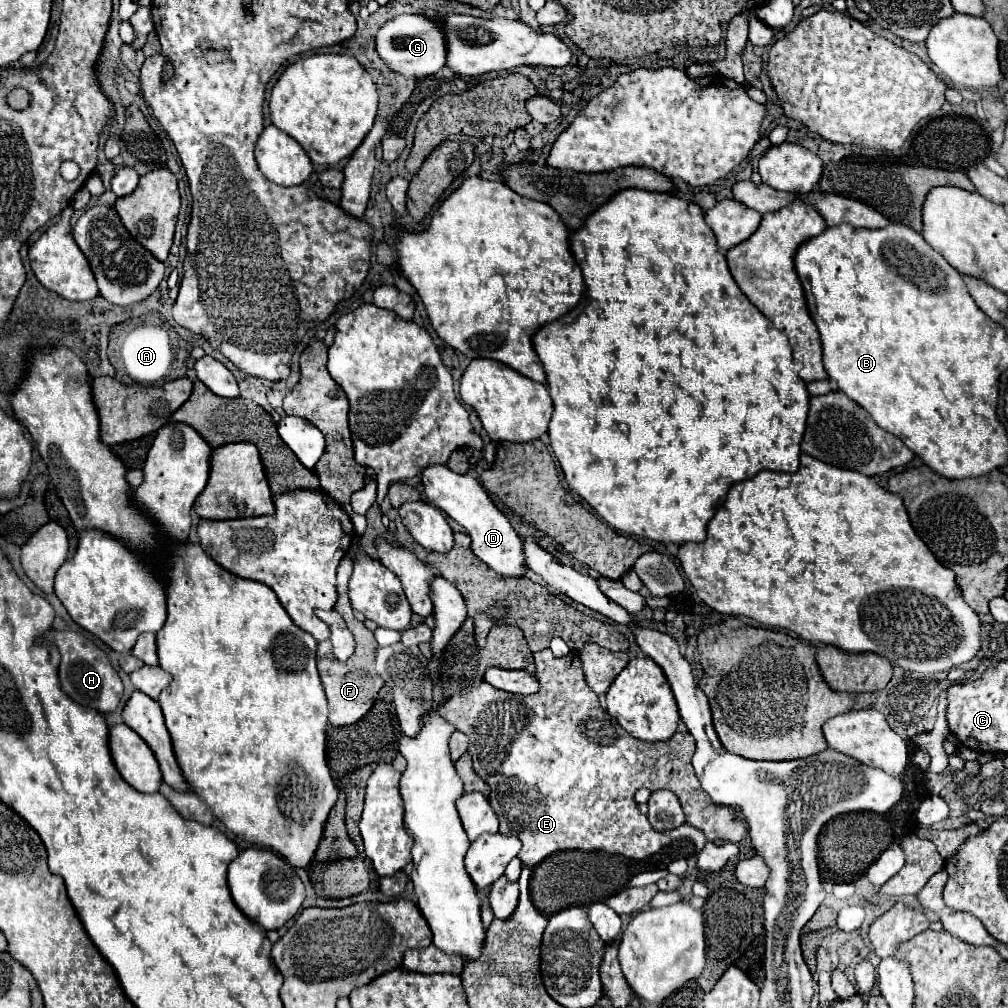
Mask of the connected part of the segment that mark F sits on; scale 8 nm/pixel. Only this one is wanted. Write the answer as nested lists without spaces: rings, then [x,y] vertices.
[[[346,555],[338,565],[338,601],[336,601],[334,609],[342,613],[347,627],[352,631],[356,639],[356,651],[346,663],[340,663],[340,661],[336,661],[336,657],[332,653],[332,645],[318,645],[318,671],[320,671],[320,679],[322,679],[322,685],[324,685],[324,691],[328,697],[328,705],[330,705],[330,723],[336,727],[356,723],[374,705],[376,695],[384,683],[382,677],[376,673],[376,665],[374,665],[374,653],[378,649],[378,643],[376,643],[372,631],[363,622],[356,619],[352,613],[352,605],[348,599],[350,575],[352,575],[352,559]]]

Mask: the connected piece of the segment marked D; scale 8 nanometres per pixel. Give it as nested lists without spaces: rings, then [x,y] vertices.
[[[432,465],[430,469],[424,469],[422,473],[424,493],[430,503],[434,503],[438,509],[446,511],[458,525],[462,525],[470,539],[472,539],[472,551],[474,555],[484,561],[492,571],[496,571],[502,577],[524,577],[528,567],[524,561],[524,549],[522,539],[510,525],[510,521],[498,511],[498,507],[492,503],[484,487],[468,475],[458,475],[442,465]]]

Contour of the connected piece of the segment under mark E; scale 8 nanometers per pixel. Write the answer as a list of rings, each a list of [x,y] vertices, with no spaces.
[[[542,649],[538,653],[534,653],[534,663],[536,663],[536,679],[540,683],[538,693],[534,695],[512,695],[512,693],[504,693],[494,689],[492,685],[488,685],[486,681],[482,681],[482,685],[478,687],[468,687],[464,689],[464,693],[458,693],[454,697],[450,697],[446,701],[446,705],[442,707],[444,717],[462,733],[468,735],[470,739],[470,755],[472,755],[472,763],[474,763],[474,771],[488,783],[490,787],[490,805],[494,809],[494,813],[500,819],[500,833],[516,837],[522,841],[522,849],[518,853],[518,859],[522,861],[522,867],[534,867],[536,863],[540,863],[544,857],[548,857],[554,851],[564,851],[564,849],[582,849],[582,851],[606,851],[606,853],[616,853],[616,855],[624,855],[628,859],[646,859],[652,853],[656,853],[656,841],[648,841],[648,829],[636,829],[636,819],[638,819],[638,805],[634,801],[634,793],[642,787],[657,791],[667,789],[674,791],[680,797],[682,809],[686,811],[686,823],[702,829],[706,833],[708,841],[730,841],[730,843],[740,843],[740,839],[746,835],[746,825],[744,821],[738,819],[734,809],[728,807],[720,807],[716,805],[708,793],[704,793],[704,789],[700,787],[694,769],[692,769],[692,755],[694,755],[694,737],[690,733],[674,733],[672,739],[664,741],[664,743],[644,743],[632,735],[628,735],[614,719],[610,719],[610,715],[600,707],[598,703],[598,695],[590,691],[590,687],[584,681],[584,673],[582,673],[582,663],[578,653],[568,653],[566,657],[554,657],[554,653],[550,649]]]

